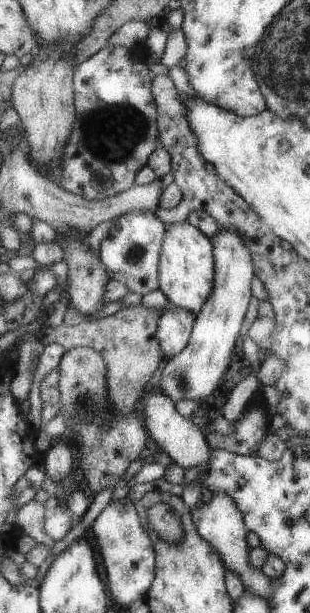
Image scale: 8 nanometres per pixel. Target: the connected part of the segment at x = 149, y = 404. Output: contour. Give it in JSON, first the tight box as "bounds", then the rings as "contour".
{"bounds":[140,392,212,476],"contour":[[[149,392],[143,395],[140,405],[143,406],[144,422],[150,433],[150,438],[157,443],[172,458],[174,463],[180,466],[199,466],[203,467],[201,476],[206,473],[208,463],[211,461],[212,450],[207,440],[207,432],[203,427],[193,424],[190,417],[185,418],[177,412],[175,402],[169,397],[157,392]]]}

